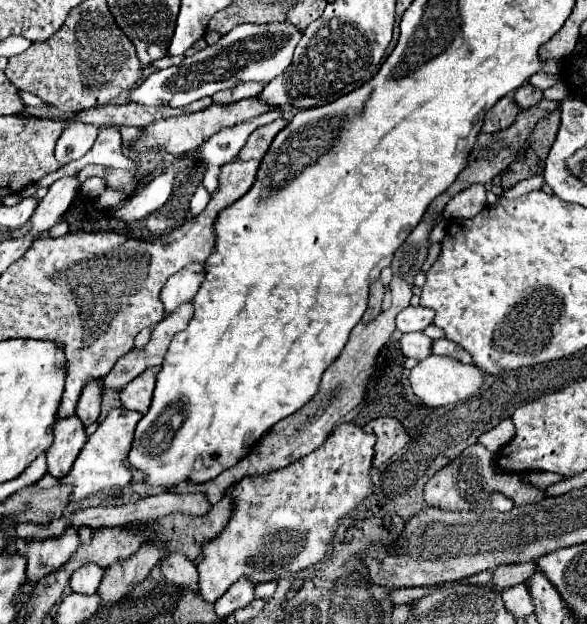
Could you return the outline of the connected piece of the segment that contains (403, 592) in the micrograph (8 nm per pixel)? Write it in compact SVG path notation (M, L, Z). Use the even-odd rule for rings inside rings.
M399 589L399 591L393 591L391 593L391 603L393 605L403 605L403 603L409 603L409 601L415 601L423 595L427 595L431 589Z

